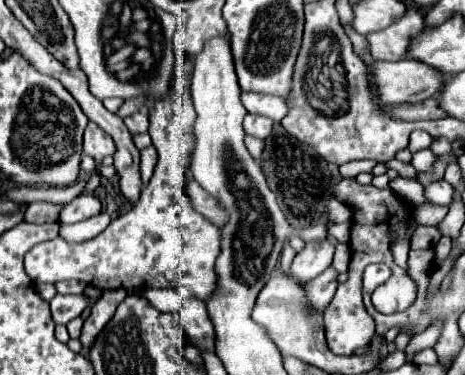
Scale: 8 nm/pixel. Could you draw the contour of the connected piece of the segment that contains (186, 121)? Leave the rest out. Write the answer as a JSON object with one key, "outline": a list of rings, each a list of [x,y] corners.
{"outline":[[[177,52],[177,74],[167,92],[167,96],[159,102],[157,108],[149,112],[149,136],[153,146],[157,148],[159,160],[151,182],[141,190],[137,204],[123,216],[111,220],[111,224],[95,238],[85,242],[67,242],[63,238],[53,238],[43,244],[33,246],[25,254],[25,271],[35,284],[41,282],[61,282],[61,280],[81,280],[99,290],[147,290],[147,288],[181,288],[185,294],[209,300],[213,288],[217,288],[215,280],[215,260],[221,252],[221,232],[215,224],[209,224],[207,218],[201,218],[191,206],[185,194],[185,170],[191,162],[193,134],[191,126],[195,120],[195,110],[191,102],[191,76],[193,76],[193,58]]]}

